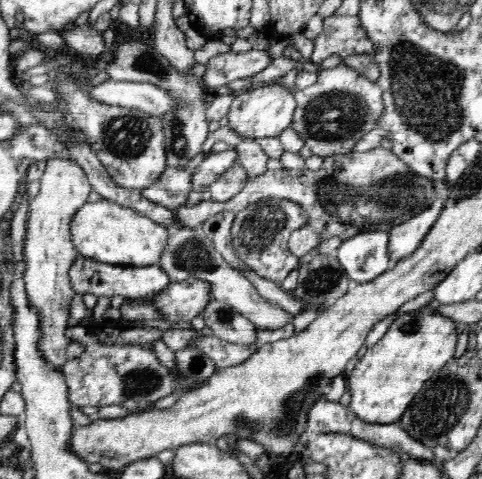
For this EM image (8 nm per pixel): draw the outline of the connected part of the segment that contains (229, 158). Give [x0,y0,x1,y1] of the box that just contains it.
[191,146,238,193]

